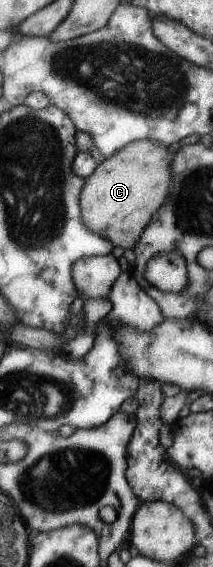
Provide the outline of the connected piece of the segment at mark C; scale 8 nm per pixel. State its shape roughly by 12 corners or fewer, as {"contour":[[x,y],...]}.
{"contour":[[143,139],[98,164],[81,219],[133,250],[172,184],[173,153]]}

